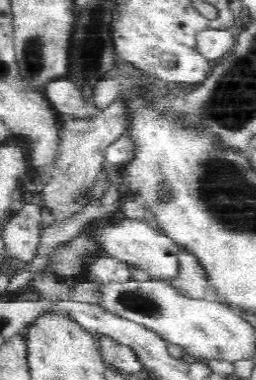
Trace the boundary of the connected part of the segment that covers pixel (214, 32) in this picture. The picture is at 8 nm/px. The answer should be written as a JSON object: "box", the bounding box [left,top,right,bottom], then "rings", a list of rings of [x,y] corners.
{"box":[196,28,237,60],"rings":[[[206,28],[196,34],[198,49],[208,60],[220,59],[233,51],[236,34],[237,30],[230,28]]]}

